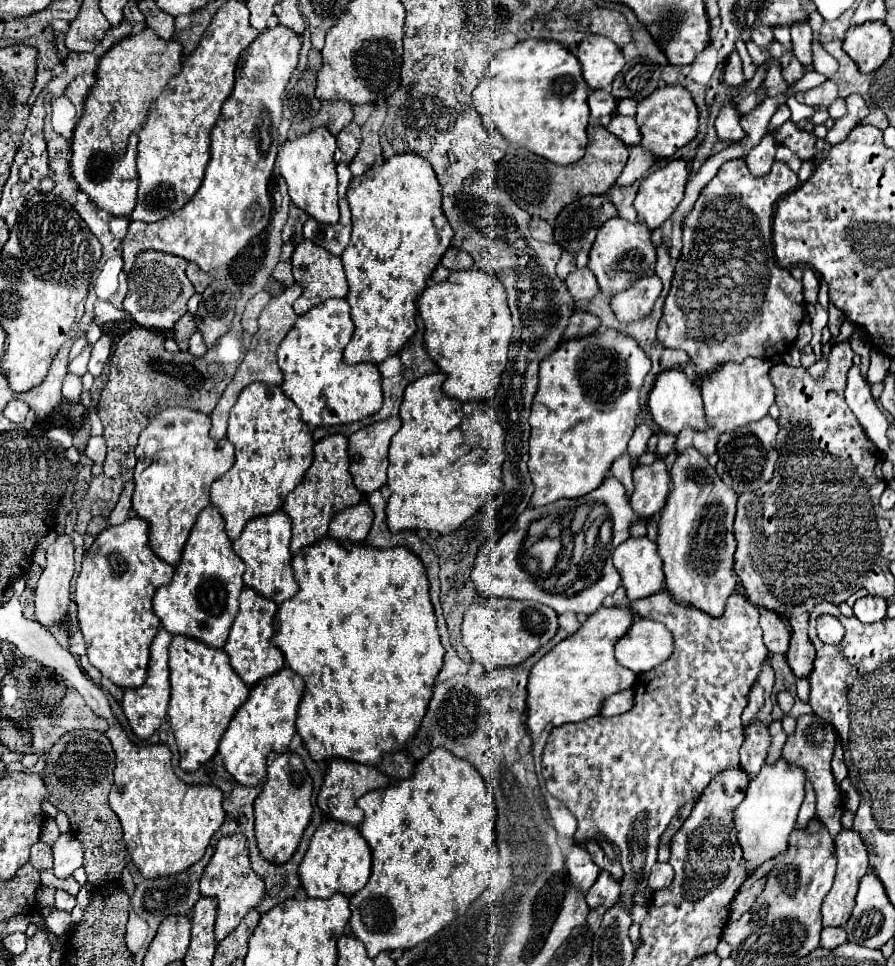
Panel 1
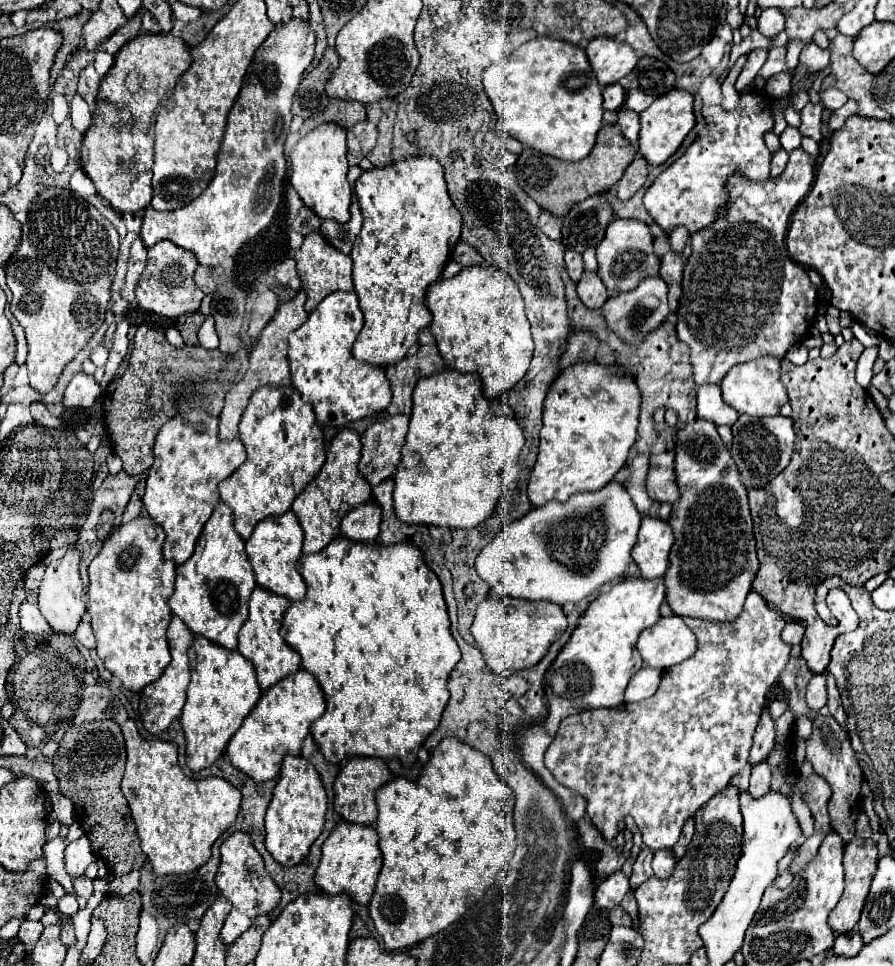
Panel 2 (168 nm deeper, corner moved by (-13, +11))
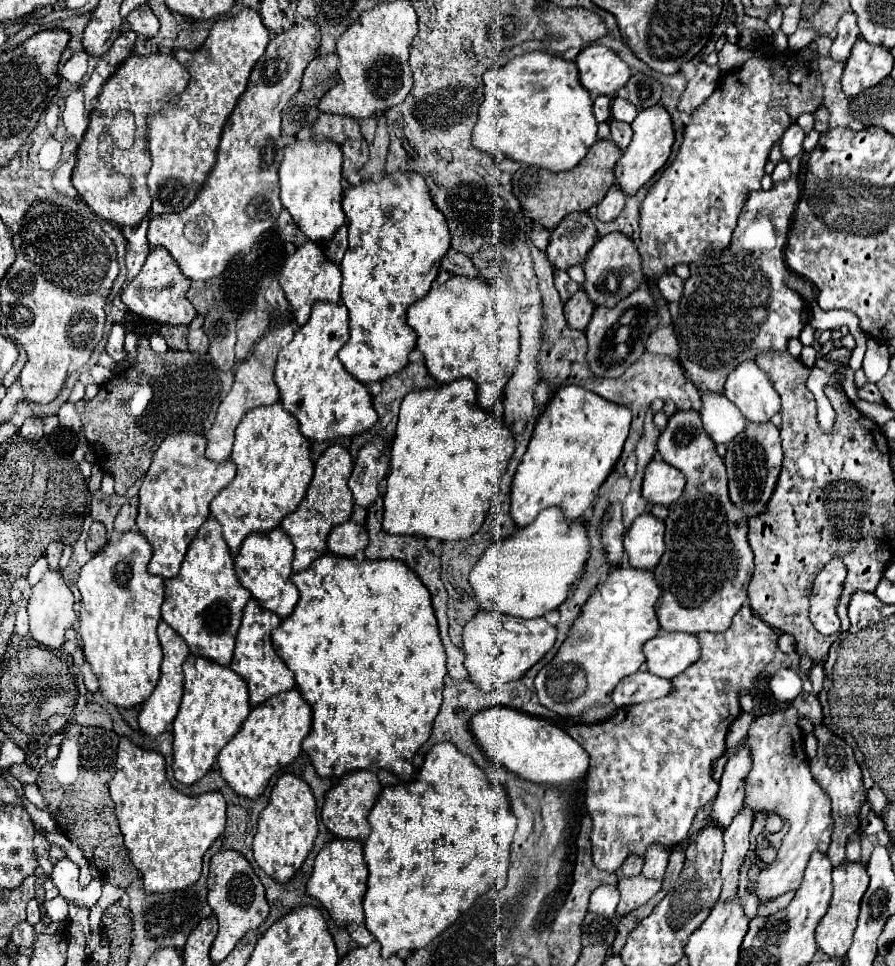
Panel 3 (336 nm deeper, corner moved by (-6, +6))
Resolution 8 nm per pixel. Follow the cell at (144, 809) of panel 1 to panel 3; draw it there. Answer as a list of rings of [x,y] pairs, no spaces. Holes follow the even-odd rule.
[[[120,737],[110,795],[116,803],[124,845],[144,879],[144,889],[150,893],[164,893],[186,889],[196,883],[202,871],[204,853],[226,825],[224,795],[218,795],[218,791],[198,797],[180,793],[166,777],[164,757],[134,745],[128,737]]]

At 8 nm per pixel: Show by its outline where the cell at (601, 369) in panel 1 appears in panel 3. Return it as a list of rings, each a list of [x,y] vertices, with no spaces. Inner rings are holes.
[[[560,387],[538,417],[528,451],[514,475],[512,519],[524,527],[546,507],[558,505],[568,519],[584,515],[598,497],[600,485],[614,469],[628,437],[632,413],[584,387]]]

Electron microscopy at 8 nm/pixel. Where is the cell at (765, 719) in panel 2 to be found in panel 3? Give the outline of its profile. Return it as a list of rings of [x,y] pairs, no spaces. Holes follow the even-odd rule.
[[[742,747],[738,755],[734,755],[726,769],[724,775],[720,779],[720,791],[718,797],[714,801],[714,809],[710,813],[710,821],[718,823],[720,827],[728,827],[732,817],[736,815],[736,811],[742,807],[744,803],[744,785],[746,785],[746,775],[750,773],[750,747]]]

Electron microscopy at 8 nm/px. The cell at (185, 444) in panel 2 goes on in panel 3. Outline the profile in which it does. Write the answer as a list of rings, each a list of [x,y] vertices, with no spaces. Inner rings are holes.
[[[186,431],[168,435],[154,453],[152,465],[142,481],[136,525],[148,543],[152,543],[154,555],[148,563],[148,571],[152,575],[160,575],[164,579],[178,575],[190,541],[210,515],[210,501],[236,477],[236,465],[232,459],[220,463],[210,461],[206,459],[204,449],[204,435]]]

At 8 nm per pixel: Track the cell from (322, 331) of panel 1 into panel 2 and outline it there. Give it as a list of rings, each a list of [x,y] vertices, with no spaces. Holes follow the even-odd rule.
[[[333,292],[321,300],[321,304],[309,314],[309,320],[297,328],[289,336],[289,372],[293,388],[301,394],[301,398],[313,406],[315,420],[319,426],[337,426],[343,428],[353,420],[361,420],[373,414],[383,412],[391,404],[391,386],[385,378],[383,368],[371,368],[369,364],[355,360],[351,354],[353,342],[363,328],[363,312],[359,310],[359,302],[355,292]]]

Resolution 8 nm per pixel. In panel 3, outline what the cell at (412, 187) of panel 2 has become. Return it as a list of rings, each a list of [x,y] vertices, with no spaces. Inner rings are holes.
[[[414,171],[386,175],[382,181],[362,181],[344,191],[342,209],[348,219],[348,251],[339,264],[342,269],[342,303],[350,313],[350,339],[338,357],[346,371],[370,385],[382,381],[408,365],[408,355],[416,347],[416,331],[406,321],[408,307],[422,299],[438,275],[440,261],[450,249],[450,231],[444,215],[434,207],[426,179]]]

